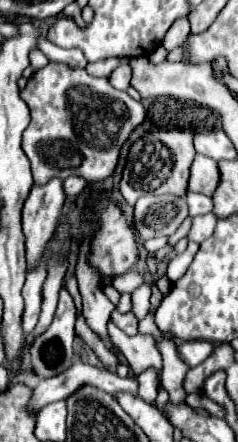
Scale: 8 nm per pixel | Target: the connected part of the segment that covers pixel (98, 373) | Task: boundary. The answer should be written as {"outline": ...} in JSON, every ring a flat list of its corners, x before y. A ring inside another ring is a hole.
{"outline":[[74,361,70,369,62,371,60,375,40,379,38,385,34,387,34,397,30,401,34,411,40,411,44,405,52,401,66,399,74,395,82,385,90,385,96,389,102,389,106,393,116,393,116,391,128,391,128,393,138,393,138,381,132,377,120,379,116,373,110,373,106,369,98,369,94,365,84,365,82,361]]}

